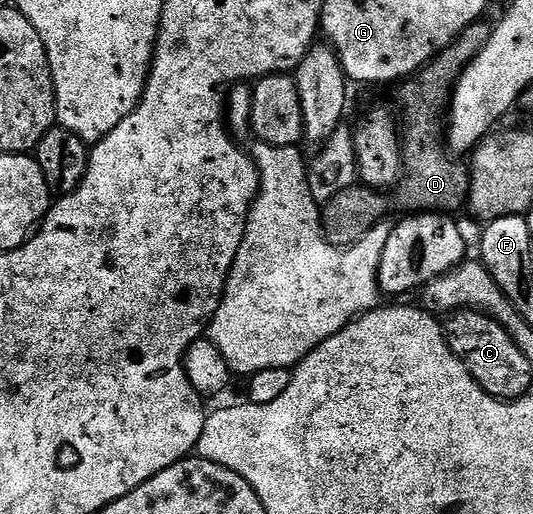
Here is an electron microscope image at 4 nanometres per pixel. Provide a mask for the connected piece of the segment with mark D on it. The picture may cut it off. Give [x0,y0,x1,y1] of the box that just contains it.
[394,20,492,216]

